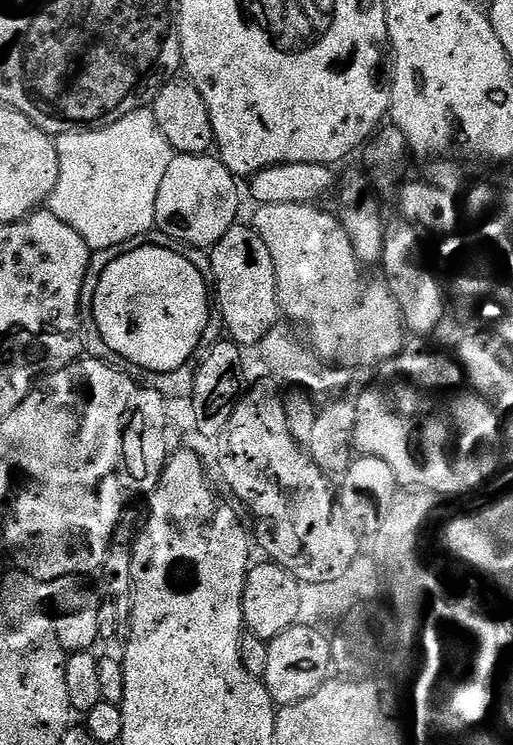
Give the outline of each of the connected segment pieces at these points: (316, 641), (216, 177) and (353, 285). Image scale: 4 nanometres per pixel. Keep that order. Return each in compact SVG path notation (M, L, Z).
M297 622L293 628L278 634L278 638L269 640L268 649L270 663L266 666L262 683L266 686L273 704L277 706L310 698L310 694L314 694L314 690L321 688L333 675L331 639L303 622Z
M173 155L166 178L162 178L162 186L158 186L156 228L177 240L172 241L177 245L189 244L192 248L211 250L226 230L237 227L240 188L236 184L239 184L237 177L215 155Z
M315 203L310 204L261 204L255 210L251 227L255 228L257 234L262 238L262 242L266 242L266 250L270 250L270 258L274 262L274 274L276 275L276 301L280 304L280 312L288 320L293 320L302 331L308 335L308 340L312 343L312 348L324 360L329 360L332 364L337 364L340 368L372 368L383 366L394 357L405 351L406 343L404 344L404 336L406 337L406 329L403 322L403 316L400 313L398 302L394 300L388 292L385 283L379 279L368 280L366 268L360 264L358 258L354 254L354 249L350 244L350 238L346 236L346 230L337 217L330 211L323 212L322 209L316 208Z

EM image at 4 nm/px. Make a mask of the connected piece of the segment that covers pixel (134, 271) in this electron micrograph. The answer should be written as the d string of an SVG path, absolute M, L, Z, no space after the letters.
M148 244L145 248L131 248L124 250L129 252L121 251L117 260L110 261L100 280L95 281L92 324L114 356L124 359L128 366L141 368L144 372L177 372L182 365L193 359L192 355L200 352L202 338L209 331L209 281L205 273L203 276L196 269L195 262L175 252L180 251L175 247L159 248L156 244Z

